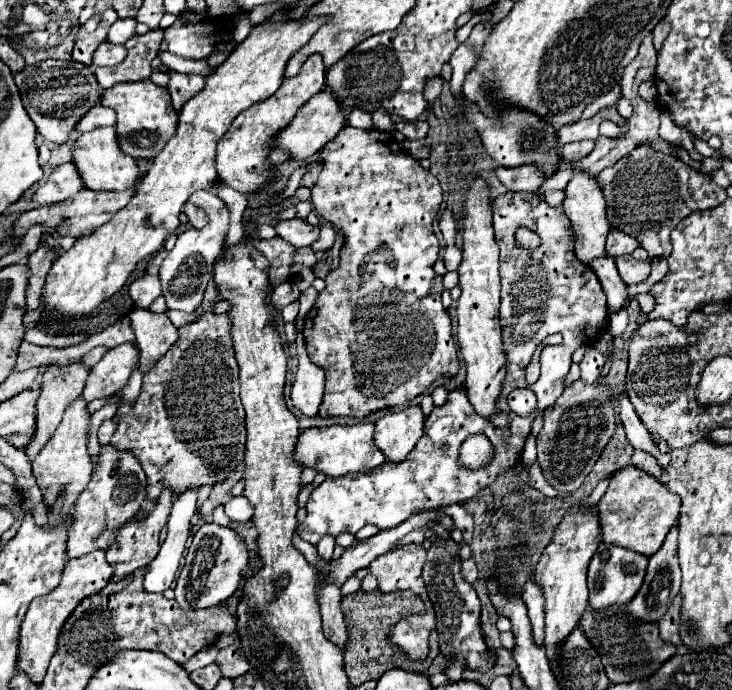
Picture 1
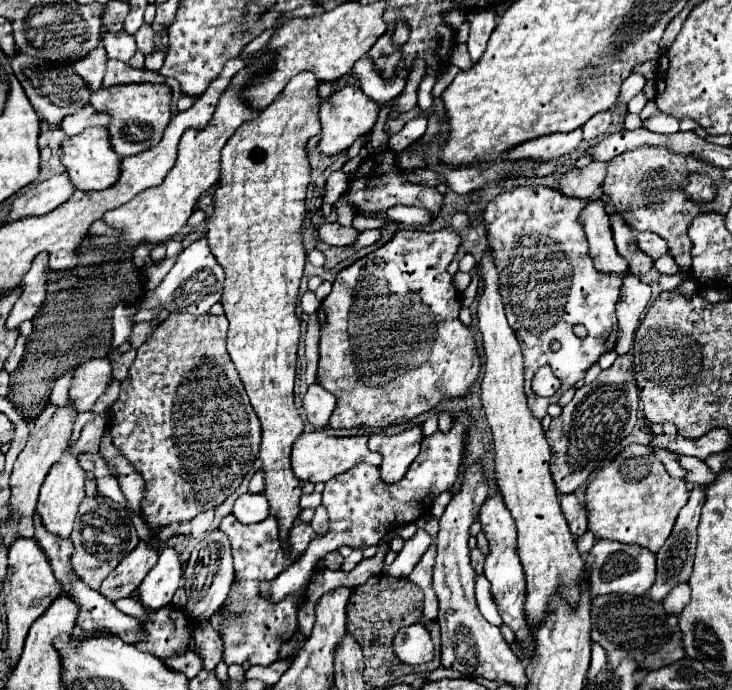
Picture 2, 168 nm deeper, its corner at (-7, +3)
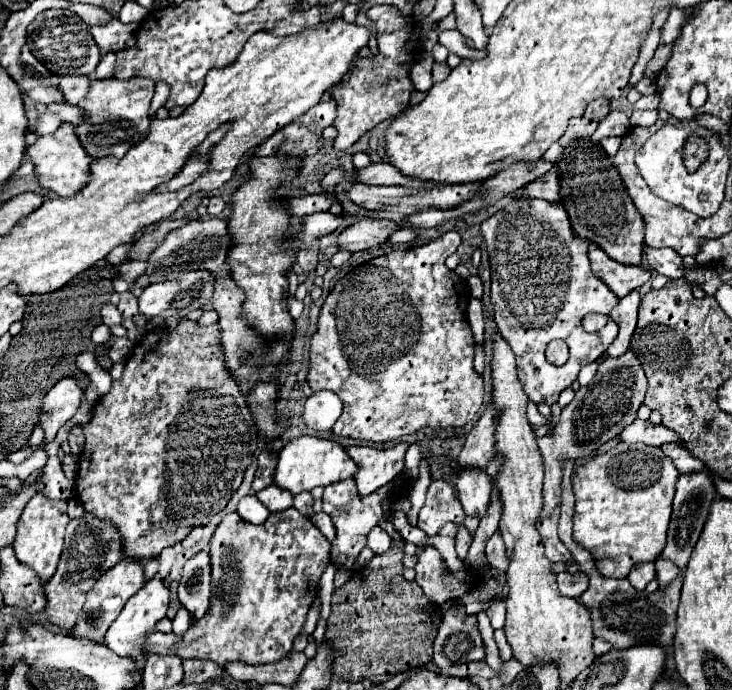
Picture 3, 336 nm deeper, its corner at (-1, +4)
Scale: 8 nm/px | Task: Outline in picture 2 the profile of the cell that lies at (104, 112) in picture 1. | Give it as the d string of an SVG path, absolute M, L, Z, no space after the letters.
M83 106L83 110L67 116L61 124L61 128L65 130L67 136L75 136L87 128L93 128L93 126L107 126L111 122L109 114L107 112L99 112L95 110L93 106Z

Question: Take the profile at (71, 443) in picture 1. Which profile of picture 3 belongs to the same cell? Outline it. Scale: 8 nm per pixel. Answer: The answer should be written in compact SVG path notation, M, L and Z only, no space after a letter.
M37 493L23 509L19 521L17 521L17 535L13 541L15 557L29 565L41 579L41 585L45 585L57 569L61 551L63 551L63 539L65 539L65 527L69 523L67 515L67 501L53 501Z

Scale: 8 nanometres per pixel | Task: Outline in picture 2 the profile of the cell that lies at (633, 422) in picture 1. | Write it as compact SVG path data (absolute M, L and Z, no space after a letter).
M675 452L675 456L679 458L679 462L683 462L683 470L687 470L687 474L685 474L687 482L706 486L715 480L715 473L707 468L707 464L703 460L693 458L693 456L681 456L677 452Z

